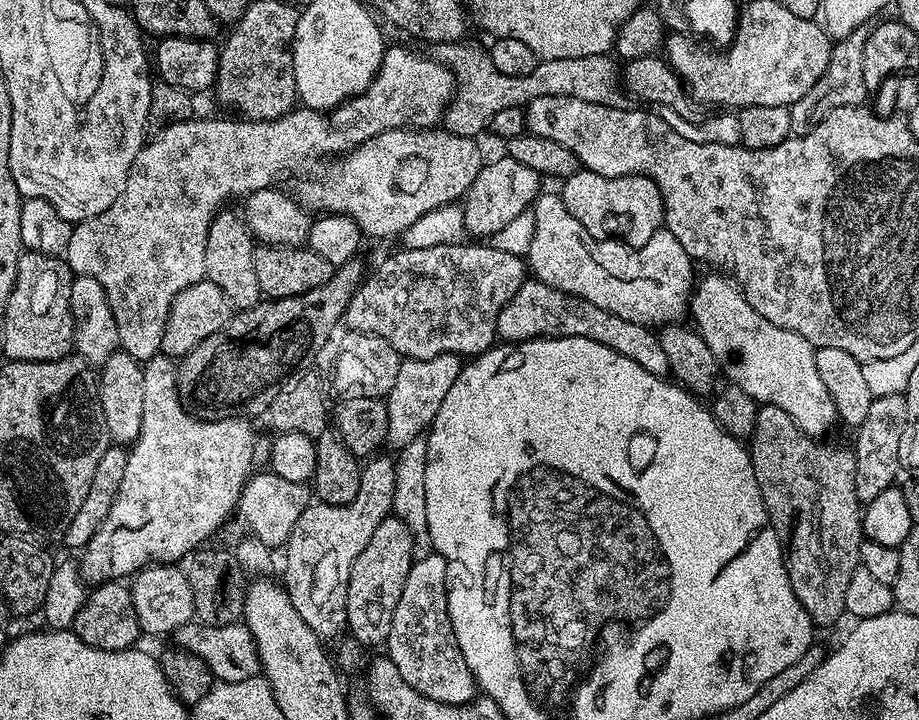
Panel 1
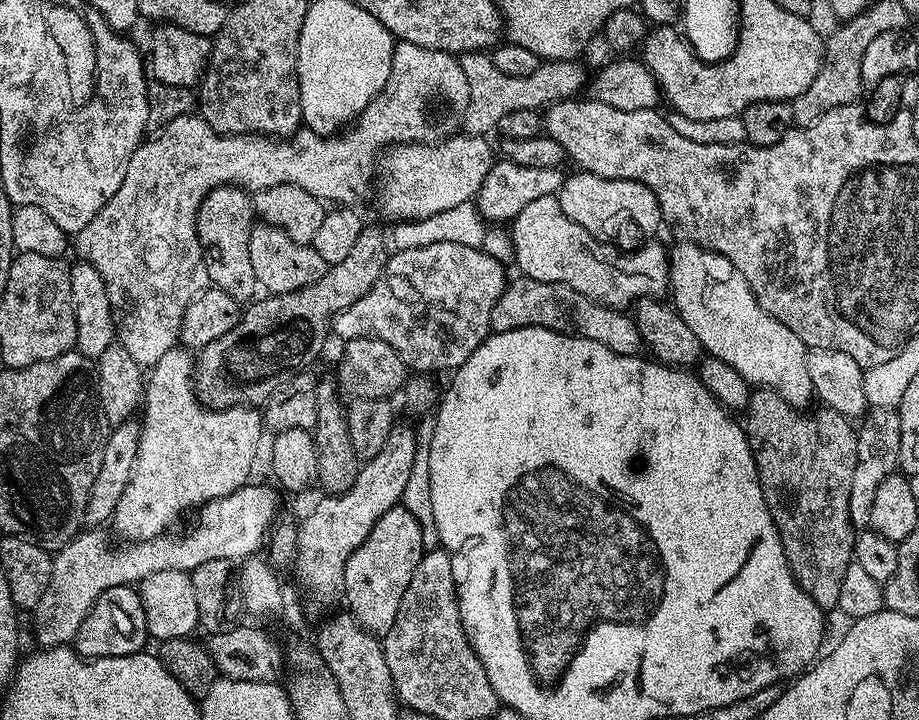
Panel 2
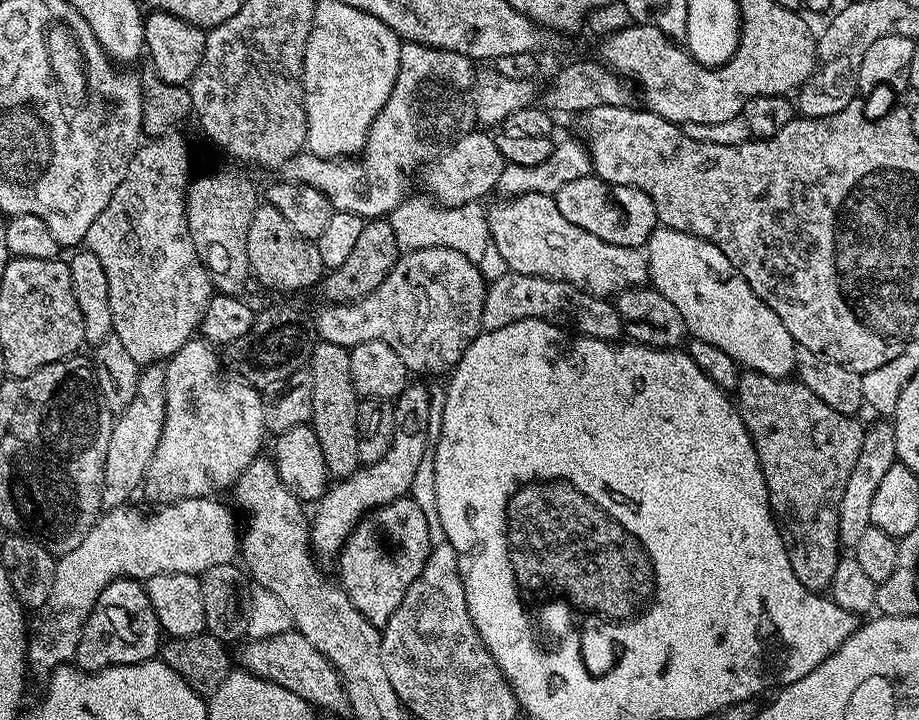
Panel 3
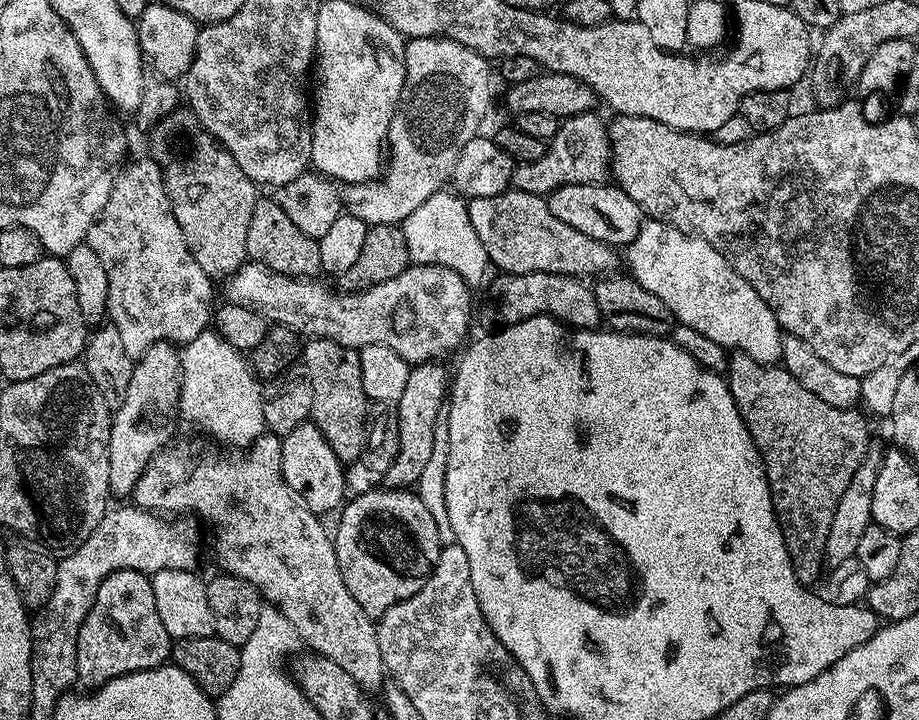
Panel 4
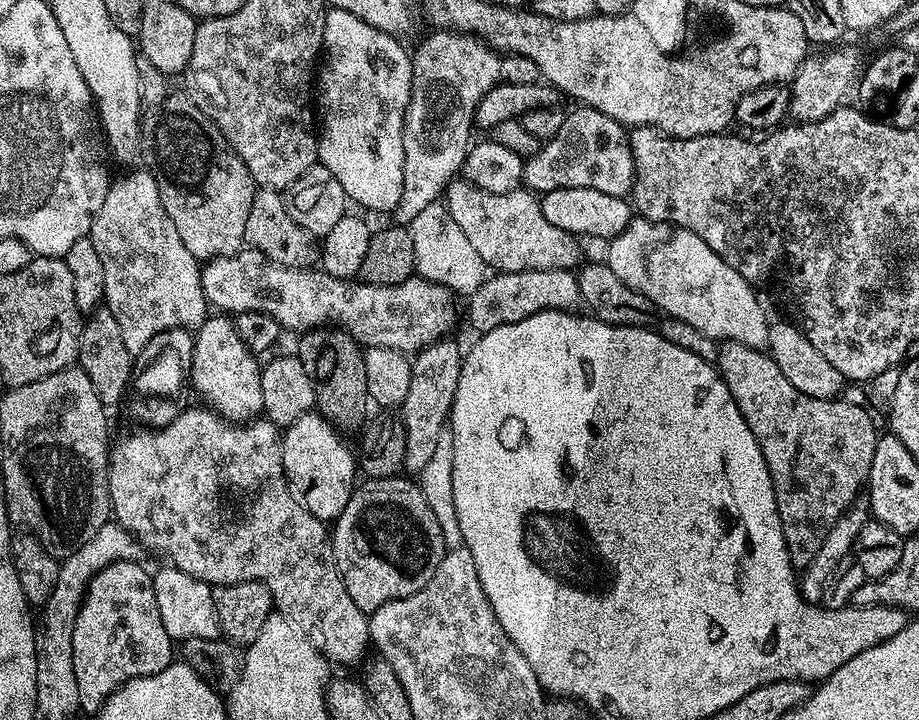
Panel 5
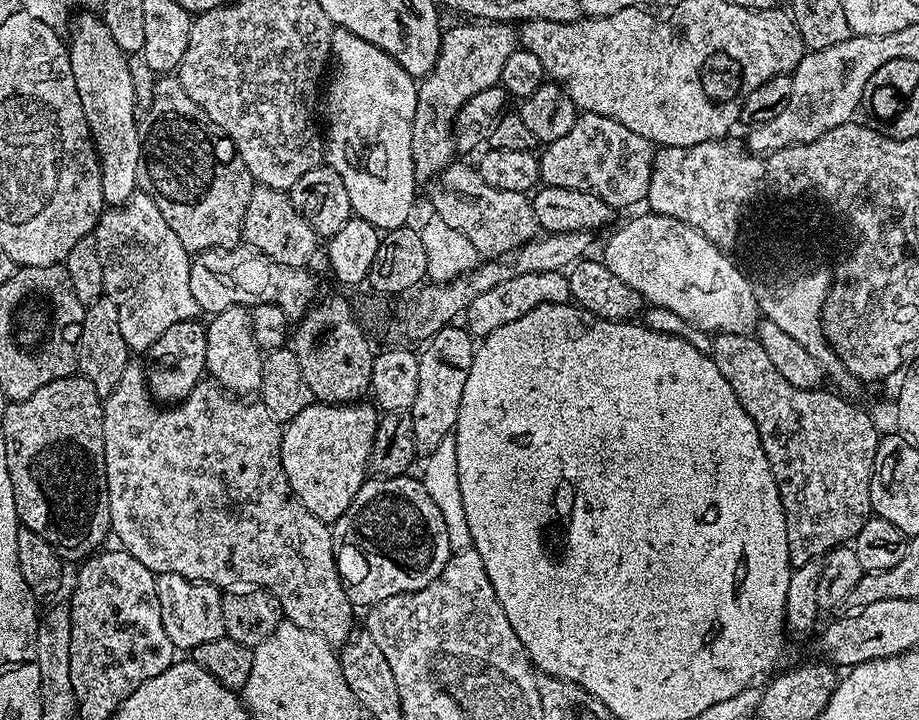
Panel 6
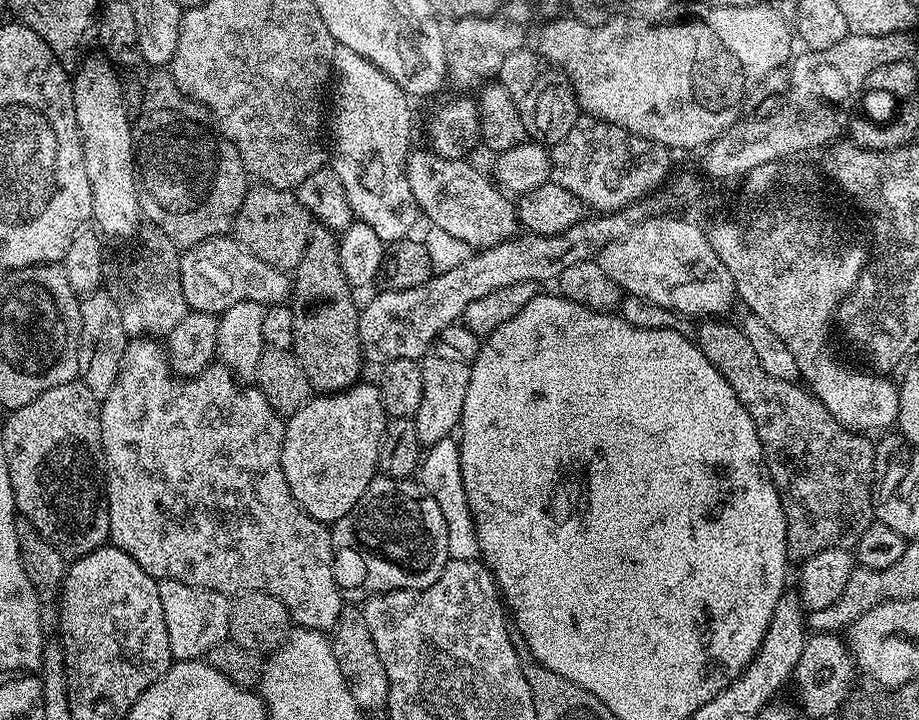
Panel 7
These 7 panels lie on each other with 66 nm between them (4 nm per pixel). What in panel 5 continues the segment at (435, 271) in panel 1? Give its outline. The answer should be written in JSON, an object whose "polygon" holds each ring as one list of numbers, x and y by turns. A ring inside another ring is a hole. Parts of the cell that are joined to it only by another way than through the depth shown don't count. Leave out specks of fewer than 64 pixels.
{"polygon":[[245,246,239,252,235,252,233,256,219,256,214,260,209,260,201,267,200,282,204,296,207,298,209,305,213,309,219,310,224,314,235,314,237,312,265,312,270,314,270,318,274,318,280,323,281,329,288,328,295,334,303,334,310,332,314,328,322,328,325,326,335,326,341,328,343,332,348,332,352,335,353,340,364,348,389,348,390,350,398,350,405,354,415,354,428,347,430,344,435,344,437,340,443,340,449,335,448,332,452,328,452,323,456,320,456,300,457,297,453,294,445,284,437,284,435,280,421,280,413,278,402,282,401,284,391,284,390,286,376,286,371,282,357,282,355,279,351,280,336,280,330,274,326,274,319,267,313,266,311,268,284,268,281,264,273,264,258,251,257,248]]}

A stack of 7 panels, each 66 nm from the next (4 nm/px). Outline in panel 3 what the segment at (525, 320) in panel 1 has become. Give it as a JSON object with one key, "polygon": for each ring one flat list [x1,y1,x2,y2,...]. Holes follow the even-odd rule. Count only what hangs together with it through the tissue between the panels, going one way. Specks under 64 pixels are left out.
{"polygon":[[501,271,501,276,496,281,488,284,488,293,482,302,481,329,485,332,490,330,502,330,502,326,510,326,519,320,545,320,554,326,563,328,569,334,577,336,589,336,595,340,607,340,616,342,621,339,624,332,624,322,620,319,615,303,611,299,594,296,590,292,583,292,578,286,561,280,547,280,541,276,530,274,518,274,517,272]]}

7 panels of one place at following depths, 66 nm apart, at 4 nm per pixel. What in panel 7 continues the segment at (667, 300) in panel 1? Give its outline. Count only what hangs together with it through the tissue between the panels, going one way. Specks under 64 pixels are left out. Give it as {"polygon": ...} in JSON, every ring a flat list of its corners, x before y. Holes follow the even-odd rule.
{"polygon":[[423,151,409,155,406,171,416,207,431,227,447,230,473,250,493,248,517,235,517,205,489,177,488,181,467,159,442,160]]}

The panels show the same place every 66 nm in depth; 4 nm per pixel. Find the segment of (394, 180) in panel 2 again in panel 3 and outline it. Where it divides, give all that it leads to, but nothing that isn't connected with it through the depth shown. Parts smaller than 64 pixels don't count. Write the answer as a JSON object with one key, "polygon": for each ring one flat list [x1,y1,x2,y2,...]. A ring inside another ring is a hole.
{"polygon":[[473,130,459,136,440,159,433,160,423,169,423,191,436,203,443,204,445,208,474,204,483,201,483,196,496,188,498,174,502,174,505,163,502,154,498,154,495,139,484,132,487,131]]}

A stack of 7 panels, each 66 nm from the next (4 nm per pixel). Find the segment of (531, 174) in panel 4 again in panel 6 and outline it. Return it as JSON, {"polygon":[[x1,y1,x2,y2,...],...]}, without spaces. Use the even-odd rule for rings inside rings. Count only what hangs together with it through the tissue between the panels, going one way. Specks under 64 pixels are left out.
{"polygon":[[580,112,574,126,550,142,539,153,540,184,550,188,582,190,602,198,614,210,628,208,645,199,652,181,652,141,626,130,614,118,602,114]]}

